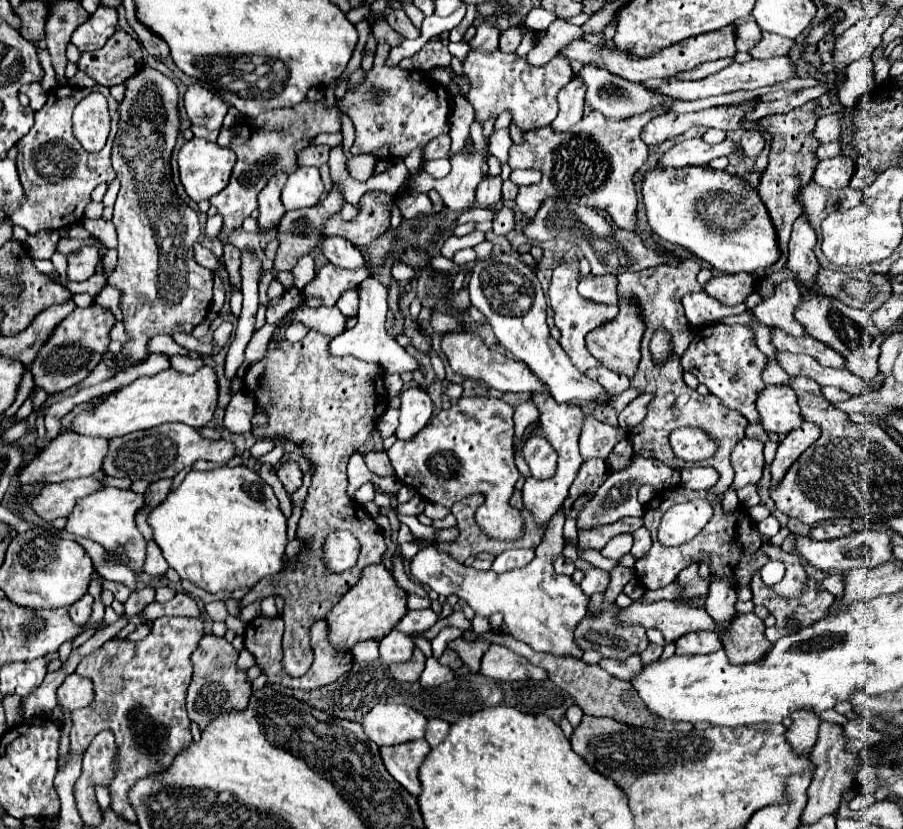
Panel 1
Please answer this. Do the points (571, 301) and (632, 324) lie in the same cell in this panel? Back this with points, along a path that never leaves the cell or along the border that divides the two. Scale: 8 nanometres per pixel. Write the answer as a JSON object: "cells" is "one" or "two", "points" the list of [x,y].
{"cells":"two","points":[[601,366],[600,361],[588,351],[585,338],[594,329],[612,322],[618,316],[618,305]]}

